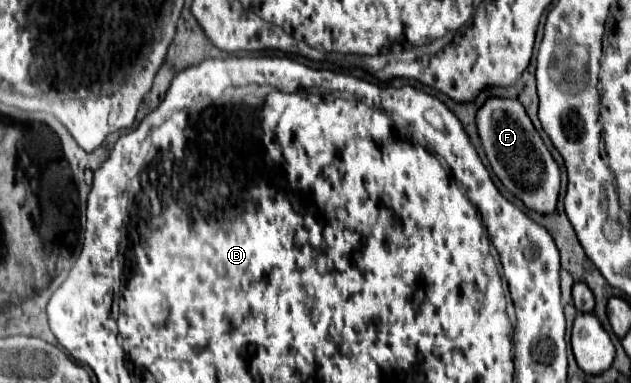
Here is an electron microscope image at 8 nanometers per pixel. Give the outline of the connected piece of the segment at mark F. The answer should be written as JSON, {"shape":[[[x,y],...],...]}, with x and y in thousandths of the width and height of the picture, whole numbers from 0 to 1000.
{"shape":[[[775,258],[756,295],[756,337],[772,415],[797,488],[826,520],[835,546],[861,561],[876,556],[886,514],[889,446],[826,269],[813,258]]]}

